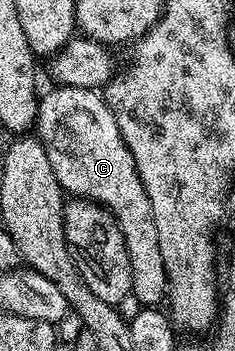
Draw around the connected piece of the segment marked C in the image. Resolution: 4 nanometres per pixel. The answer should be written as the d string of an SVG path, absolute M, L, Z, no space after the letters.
M60 85L52 89L54 91L46 95L44 92L37 101L36 138L41 140L62 191L78 199L89 199L116 217L131 261L131 293L142 308L156 308L166 298L169 278L163 265L163 253L159 253L155 213L151 213L151 201L143 189L143 181L139 181L131 149L127 149L100 90Z

